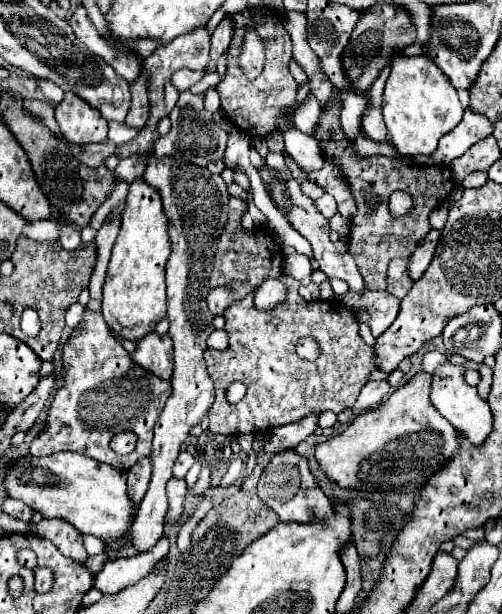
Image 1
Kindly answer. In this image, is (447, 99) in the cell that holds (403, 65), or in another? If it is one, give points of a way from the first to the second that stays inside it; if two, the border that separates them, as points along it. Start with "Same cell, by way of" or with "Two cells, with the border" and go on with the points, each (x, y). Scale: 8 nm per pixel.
Same cell, by way of (419, 75), (422, 87)

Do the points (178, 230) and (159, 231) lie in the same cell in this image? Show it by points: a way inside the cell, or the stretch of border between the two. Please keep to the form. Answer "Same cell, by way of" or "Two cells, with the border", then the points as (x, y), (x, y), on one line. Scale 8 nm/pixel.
Two cells, with the border (142, 177), (144, 177), (147, 184), (153, 185), (161, 193), (163, 210), (169, 219), (169, 236), (172, 252), (166, 265), (167, 311)

